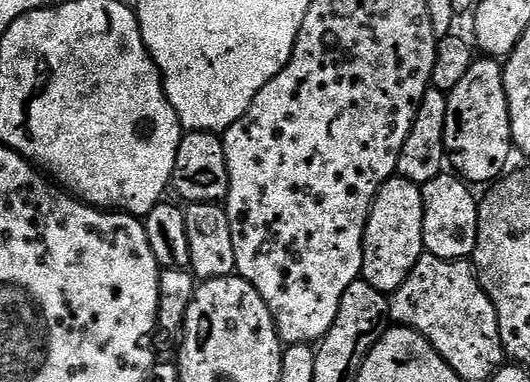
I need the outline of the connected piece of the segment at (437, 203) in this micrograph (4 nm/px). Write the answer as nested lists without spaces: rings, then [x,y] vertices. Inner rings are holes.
[[[444,171],[437,175],[423,190],[423,247],[434,257],[461,261],[470,258],[477,243],[477,219],[479,203],[471,194],[468,182]],[[451,176],[451,177],[450,177]]]

